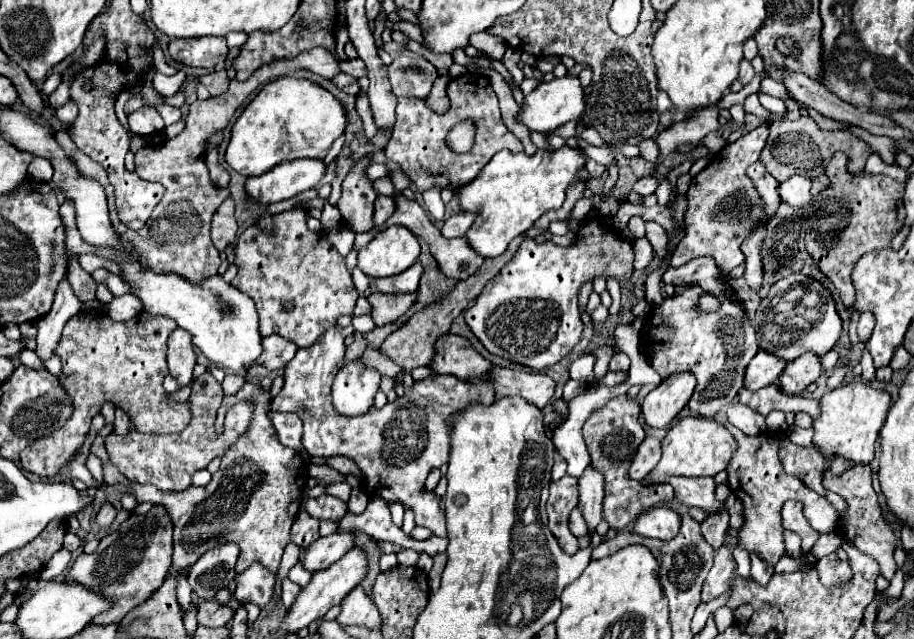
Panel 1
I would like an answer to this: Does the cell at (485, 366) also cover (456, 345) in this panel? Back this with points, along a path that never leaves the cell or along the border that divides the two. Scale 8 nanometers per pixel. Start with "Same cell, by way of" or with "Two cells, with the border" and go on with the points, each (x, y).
Same cell, by way of (466, 362)

